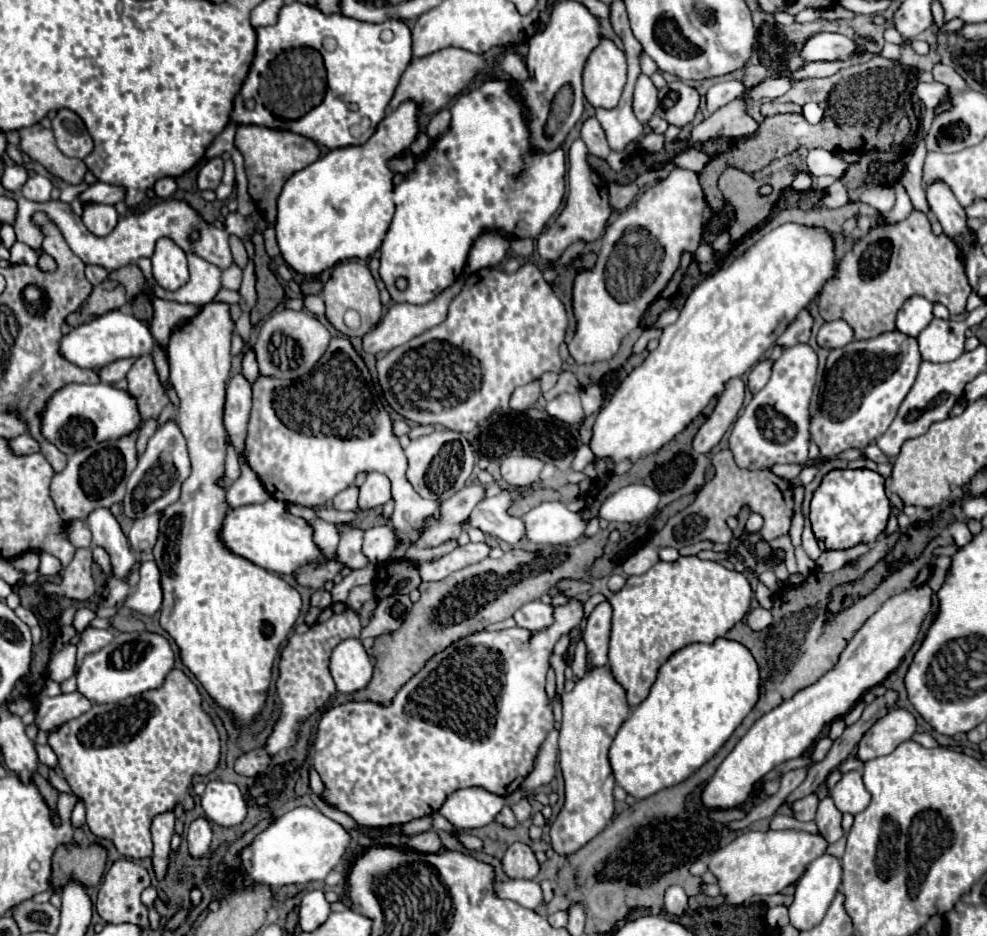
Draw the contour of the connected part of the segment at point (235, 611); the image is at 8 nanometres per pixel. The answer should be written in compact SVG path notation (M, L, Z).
M220 300L204 304L198 314L188 318L186 324L178 324L172 328L168 342L170 382L180 398L178 426L182 428L182 434L188 444L192 474L182 486L180 500L170 504L162 514L160 536L154 546L154 560L160 568L164 590L160 626L178 644L182 664L198 678L198 682L216 700L216 704L228 714L232 714L234 726L240 730L246 724L252 724L266 704L272 680L272 664L276 660L280 644L286 640L300 616L302 598L278 574L230 554L218 538L226 514L226 500L224 490L218 488L216 480L224 476L226 430L222 424L222 408L224 388L230 376L230 342L234 328L236 326L230 314L230 304Z

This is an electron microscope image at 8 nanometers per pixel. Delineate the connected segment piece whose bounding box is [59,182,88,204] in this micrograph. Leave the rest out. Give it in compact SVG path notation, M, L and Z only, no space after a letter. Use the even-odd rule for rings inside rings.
M84 182L78 185L64 185L61 189L59 199L65 203L71 204L71 202L78 197L80 192L83 192L88 185Z

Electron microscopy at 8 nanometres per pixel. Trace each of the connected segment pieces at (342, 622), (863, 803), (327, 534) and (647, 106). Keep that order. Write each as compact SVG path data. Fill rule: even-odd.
M334 602L326 610L322 610L322 614L308 628L308 632L294 634L288 640L288 644L286 644L286 648L282 650L282 656L280 656L280 676L278 676L278 682L276 682L276 692L278 692L278 696L282 700L282 716L276 722L274 732L268 738L266 748L242 754L236 760L234 770L238 774L256 776L256 774L264 772L268 768L268 764L270 764L270 756L274 756L276 752L280 752L280 750L284 750L284 748L294 744L296 728L298 728L300 718L306 718L312 712L324 708L326 702L336 694L336 686L334 686L334 680L332 680L330 670L328 670L330 652L342 640L358 638L360 630L362 630L362 626L360 626L360 618L358 618L356 610L352 610L348 604Z
M856 770L846 772L842 780L832 788L832 800L840 812L862 812L870 804L870 792L862 782L862 774Z
M320 518L308 520L308 524L310 528L314 528L314 542L318 544L318 550L322 552L320 558L336 560L336 550L338 550L338 540L340 540L340 532L336 524L324 522Z
M640 74L634 88L634 116L642 126L648 126L656 108L658 108L658 90L652 84L650 76Z

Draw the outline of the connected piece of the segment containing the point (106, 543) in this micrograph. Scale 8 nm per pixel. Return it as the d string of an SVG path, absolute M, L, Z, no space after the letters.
M96 508L94 512L90 512L86 524L92 532L92 544L104 548L110 554L114 576L126 578L136 562L136 554L130 552L128 538L124 536L114 514L108 508Z

